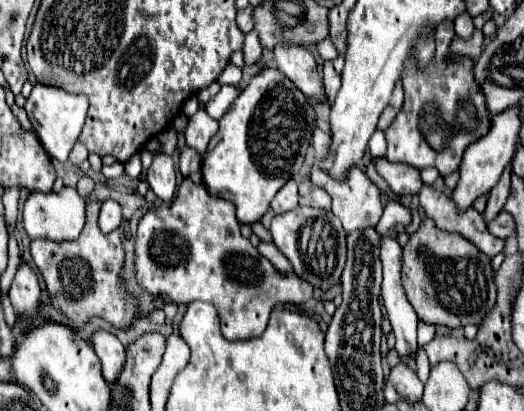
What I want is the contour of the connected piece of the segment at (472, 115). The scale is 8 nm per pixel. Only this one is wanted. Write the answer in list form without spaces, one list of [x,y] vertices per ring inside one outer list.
[[[443,21],[443,25],[437,25],[437,53],[433,65],[417,69],[415,63],[409,61],[409,73],[405,73],[403,85],[403,109],[395,117],[391,127],[385,131],[389,161],[407,163],[415,169],[435,167],[443,177],[459,169],[465,149],[485,137],[491,127],[491,117],[485,109],[485,99],[481,97],[481,93],[477,93],[477,83],[473,81],[473,59],[453,57],[449,53],[449,43],[453,37],[453,23]]]

